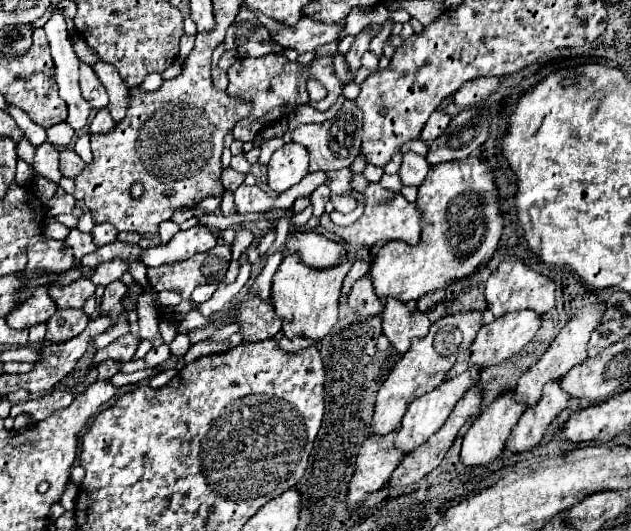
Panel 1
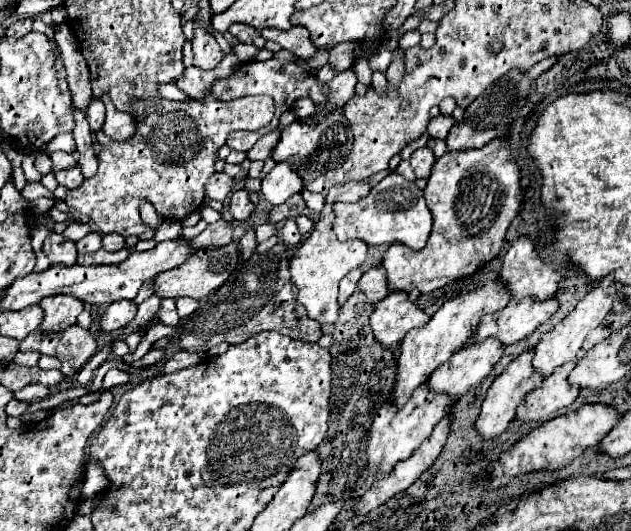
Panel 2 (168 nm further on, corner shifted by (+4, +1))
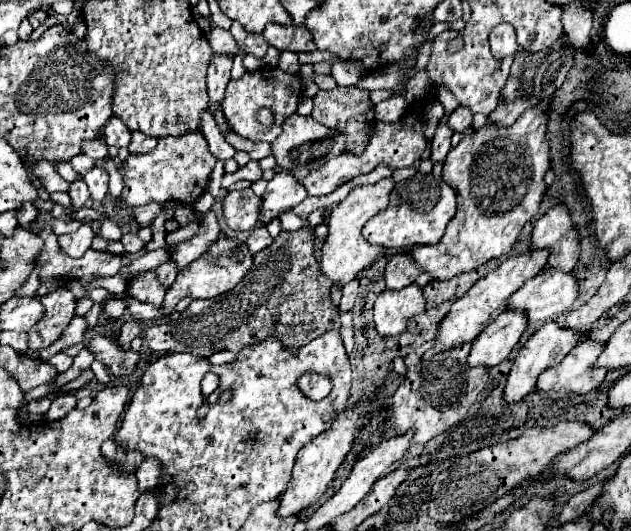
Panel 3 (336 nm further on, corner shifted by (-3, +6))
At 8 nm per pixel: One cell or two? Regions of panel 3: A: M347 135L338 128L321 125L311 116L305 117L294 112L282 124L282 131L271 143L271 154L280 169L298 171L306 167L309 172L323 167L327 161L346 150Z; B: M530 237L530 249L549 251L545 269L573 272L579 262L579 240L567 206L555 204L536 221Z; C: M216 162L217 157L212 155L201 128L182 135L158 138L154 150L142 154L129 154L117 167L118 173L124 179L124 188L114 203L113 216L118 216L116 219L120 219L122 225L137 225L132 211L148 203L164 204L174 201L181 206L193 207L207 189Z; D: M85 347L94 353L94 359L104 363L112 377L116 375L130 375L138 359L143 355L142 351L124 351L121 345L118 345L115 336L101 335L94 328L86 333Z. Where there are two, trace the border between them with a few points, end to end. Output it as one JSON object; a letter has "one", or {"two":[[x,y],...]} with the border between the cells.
{"A":"one","B":"one","C":"one","D":"one"}

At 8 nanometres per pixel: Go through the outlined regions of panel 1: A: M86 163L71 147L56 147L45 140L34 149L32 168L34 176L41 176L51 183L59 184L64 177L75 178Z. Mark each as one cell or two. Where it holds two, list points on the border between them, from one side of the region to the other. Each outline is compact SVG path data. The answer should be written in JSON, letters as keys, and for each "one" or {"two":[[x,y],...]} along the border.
{"A":{"two":[[59,147],[58,164],[62,175]]}}

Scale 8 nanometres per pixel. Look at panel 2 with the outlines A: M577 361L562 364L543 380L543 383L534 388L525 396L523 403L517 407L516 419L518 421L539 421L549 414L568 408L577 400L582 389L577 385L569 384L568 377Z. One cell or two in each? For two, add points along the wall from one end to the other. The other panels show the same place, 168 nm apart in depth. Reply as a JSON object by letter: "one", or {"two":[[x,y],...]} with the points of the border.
{"A":"one"}

